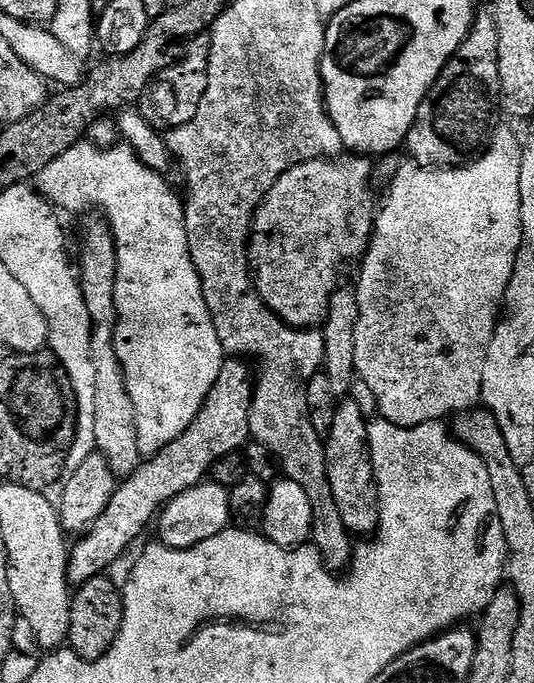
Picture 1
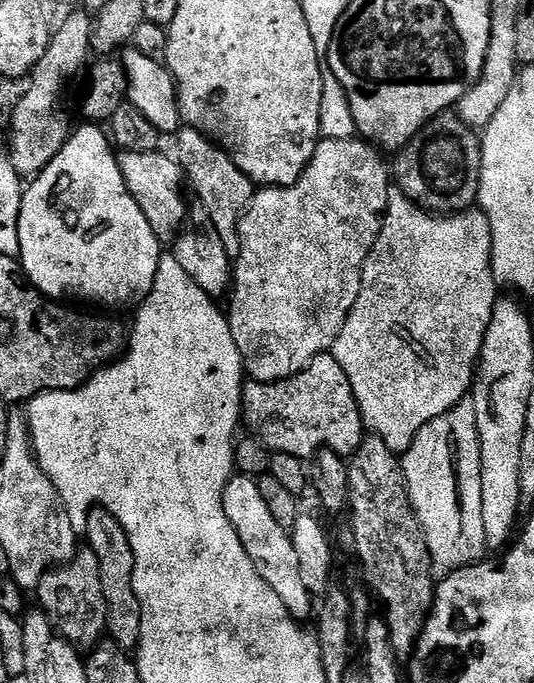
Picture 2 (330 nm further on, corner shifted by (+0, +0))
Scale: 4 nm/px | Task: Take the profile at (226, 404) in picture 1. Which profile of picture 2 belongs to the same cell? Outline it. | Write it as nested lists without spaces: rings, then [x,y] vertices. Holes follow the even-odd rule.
[[[331,354],[315,356],[298,374],[272,384],[249,379],[240,393],[240,406],[243,423],[248,423],[253,428],[249,429],[272,452],[312,458],[323,448],[329,448],[348,458],[366,435],[350,378],[346,378],[346,370],[338,366]]]

